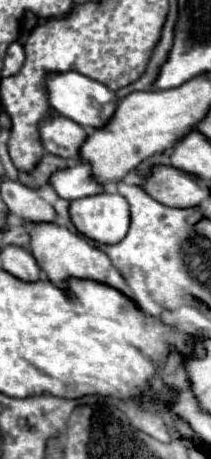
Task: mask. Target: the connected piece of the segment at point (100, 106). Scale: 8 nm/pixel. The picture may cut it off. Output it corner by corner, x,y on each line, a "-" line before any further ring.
57,72
49,74
45,78
45,92
47,92
47,102
49,108
55,110
57,114
71,118
73,122
85,126
85,128
99,128
105,124
107,118
111,118
115,106
117,106
117,96
113,90
109,90
105,84
87,78
79,72

